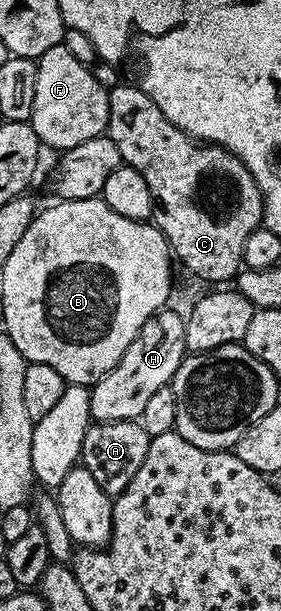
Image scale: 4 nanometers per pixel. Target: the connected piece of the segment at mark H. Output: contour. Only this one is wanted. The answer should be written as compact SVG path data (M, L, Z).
M167 311L153 313L145 326L141 326L137 338L129 342L129 350L125 350L119 365L102 376L96 384L90 385L92 421L104 424L114 420L138 420L151 395L170 385L181 366L187 347L184 317Z

